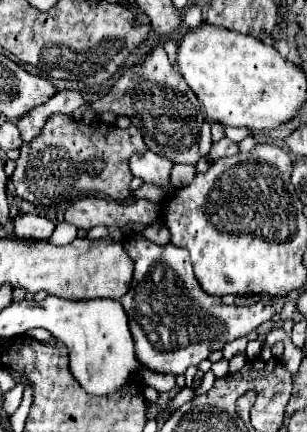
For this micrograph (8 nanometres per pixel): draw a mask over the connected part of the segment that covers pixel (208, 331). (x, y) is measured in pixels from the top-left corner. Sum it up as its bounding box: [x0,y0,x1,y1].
[120,233,286,375]

